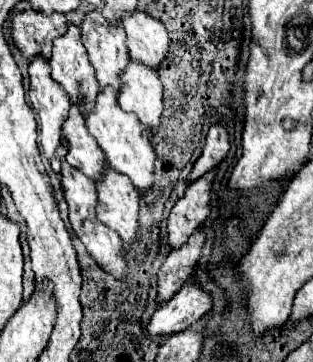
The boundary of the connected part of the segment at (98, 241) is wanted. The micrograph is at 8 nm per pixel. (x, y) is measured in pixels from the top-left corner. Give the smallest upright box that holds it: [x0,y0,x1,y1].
[62,162,126,280]

